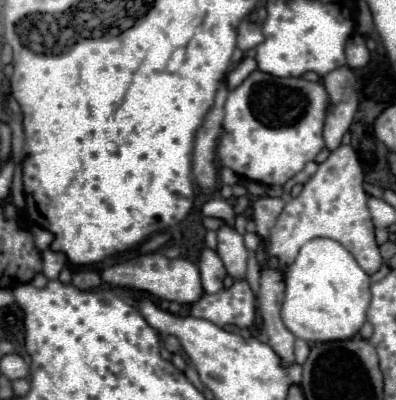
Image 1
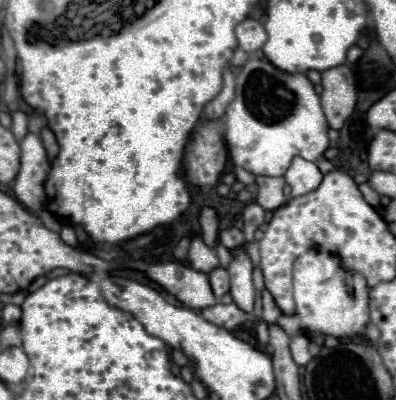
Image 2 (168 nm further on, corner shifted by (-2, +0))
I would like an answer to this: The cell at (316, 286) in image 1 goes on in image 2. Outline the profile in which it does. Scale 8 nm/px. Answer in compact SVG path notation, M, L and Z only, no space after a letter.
M310 250L308 254L300 256L294 262L294 300L296 300L296 314L286 316L282 314L278 318L278 326L288 334L306 334L306 332L322 332L326 336L334 338L354 338L358 336L368 320L368 286L366 280L360 274L352 276L354 296L348 292L346 274L340 270L338 264L332 260L320 260L314 256L316 252Z

